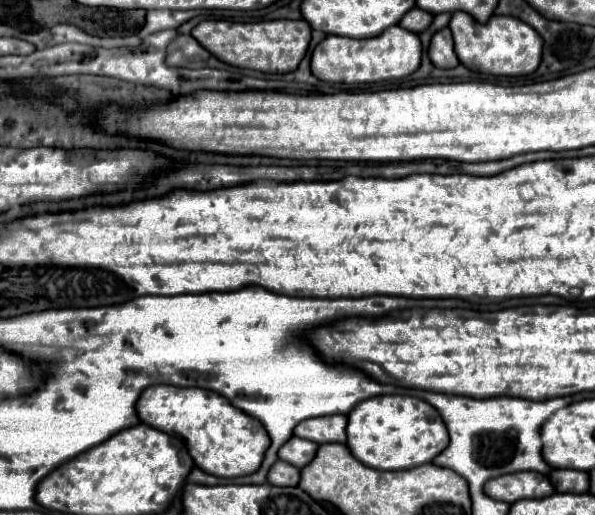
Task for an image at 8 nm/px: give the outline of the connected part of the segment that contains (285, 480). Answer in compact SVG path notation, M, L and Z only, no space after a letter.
M278 460L268 472L268 480L274 486L296 486L298 478L300 478L300 468L290 466L288 462L282 460Z

